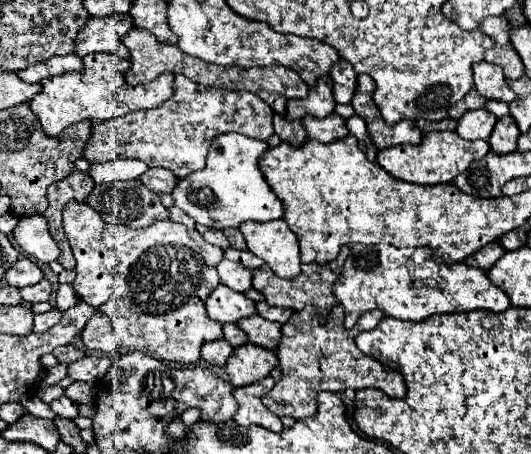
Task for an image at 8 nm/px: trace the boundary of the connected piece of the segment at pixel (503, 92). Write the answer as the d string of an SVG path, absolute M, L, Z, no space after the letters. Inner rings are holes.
M482 61L472 67L472 75L474 75L474 89L482 97L506 101L506 103L514 101L514 91L508 87L506 77L502 73L502 67Z

